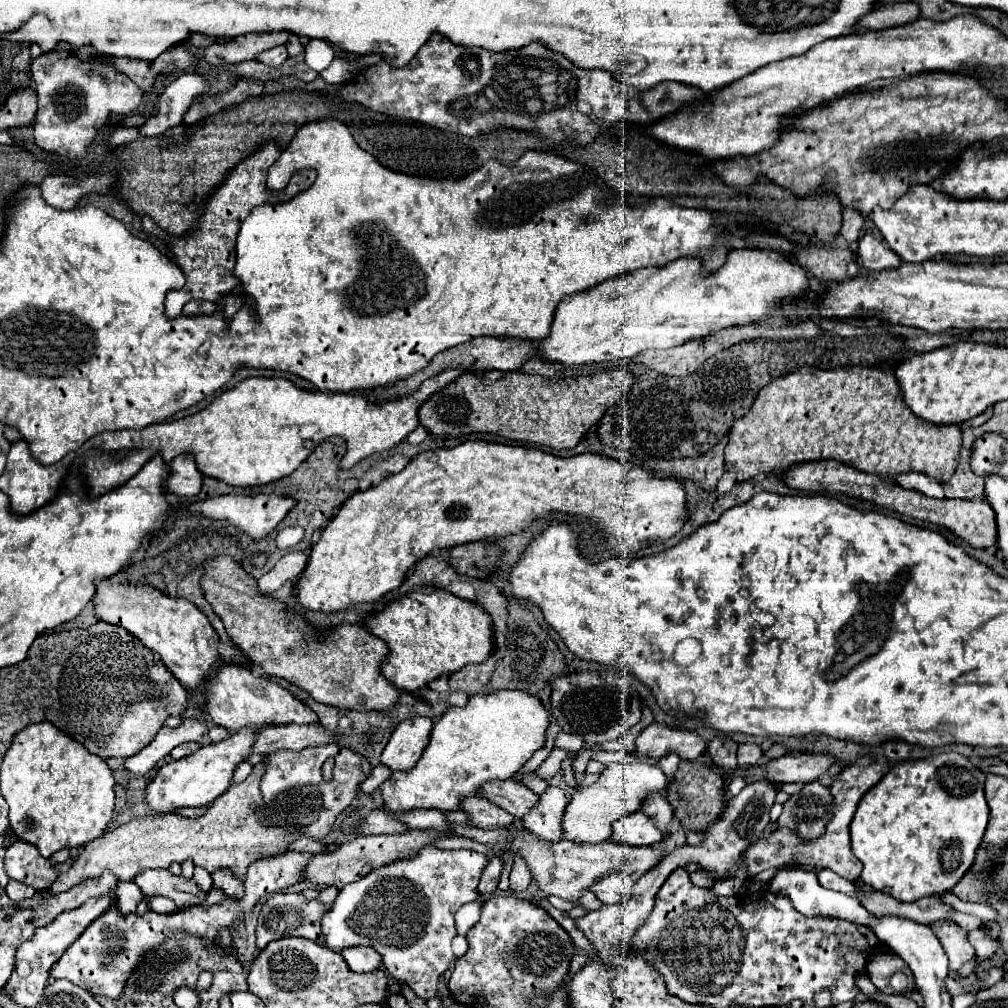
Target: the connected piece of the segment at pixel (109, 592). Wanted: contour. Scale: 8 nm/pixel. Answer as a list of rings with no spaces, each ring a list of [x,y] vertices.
[[[113,578],[95,582],[95,618],[115,624],[137,636],[149,650],[157,652],[163,664],[185,688],[199,688],[219,660],[219,636],[207,616],[185,598],[171,598],[149,584],[119,584]]]

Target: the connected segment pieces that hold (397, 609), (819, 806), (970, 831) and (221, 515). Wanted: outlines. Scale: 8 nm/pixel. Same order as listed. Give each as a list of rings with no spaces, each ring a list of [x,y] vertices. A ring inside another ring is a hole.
[[[433,590],[433,592],[411,592],[405,598],[391,602],[385,606],[381,612],[375,612],[365,626],[371,630],[371,634],[379,636],[381,640],[387,642],[389,646],[389,656],[383,660],[381,672],[383,676],[399,690],[415,692],[425,688],[431,680],[443,676],[443,674],[453,674],[461,670],[465,664],[477,664],[485,662],[493,652],[493,628],[491,628],[491,616],[479,608],[477,602],[469,602],[463,598],[453,596],[447,590]]]
[[[811,782],[811,784],[805,784],[799,794],[793,794],[789,802],[783,804],[783,812],[777,820],[777,826],[787,826],[803,838],[819,838],[825,834],[825,828],[831,816],[833,816],[833,796],[829,788],[819,782]]]
[[[949,752],[925,760],[909,760],[893,766],[859,802],[851,822],[851,848],[863,862],[861,878],[875,890],[899,902],[915,902],[923,896],[951,892],[951,888],[973,866],[977,848],[983,840],[989,806],[983,794],[985,774],[969,758]]]
[[[257,494],[257,496],[215,496],[205,502],[195,502],[189,506],[191,512],[201,514],[209,520],[225,520],[231,522],[239,528],[243,528],[251,538],[263,538],[267,536],[283,518],[285,514],[293,508],[291,498],[283,498],[277,494]]]

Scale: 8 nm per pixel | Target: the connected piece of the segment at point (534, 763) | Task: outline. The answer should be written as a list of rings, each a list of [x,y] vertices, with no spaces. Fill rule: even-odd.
[[[542,748],[535,752],[535,754],[533,754],[533,756],[526,762],[523,768],[513,775],[512,779],[515,780],[515,782],[519,782],[519,776],[521,776],[521,774],[534,772],[541,765],[541,763],[546,760],[551,751],[552,750],[549,748]]]

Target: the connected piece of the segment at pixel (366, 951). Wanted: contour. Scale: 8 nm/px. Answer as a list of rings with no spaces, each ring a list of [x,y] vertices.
[[[349,946],[341,950],[341,956],[353,972],[371,972],[381,966],[379,954],[369,946]]]

